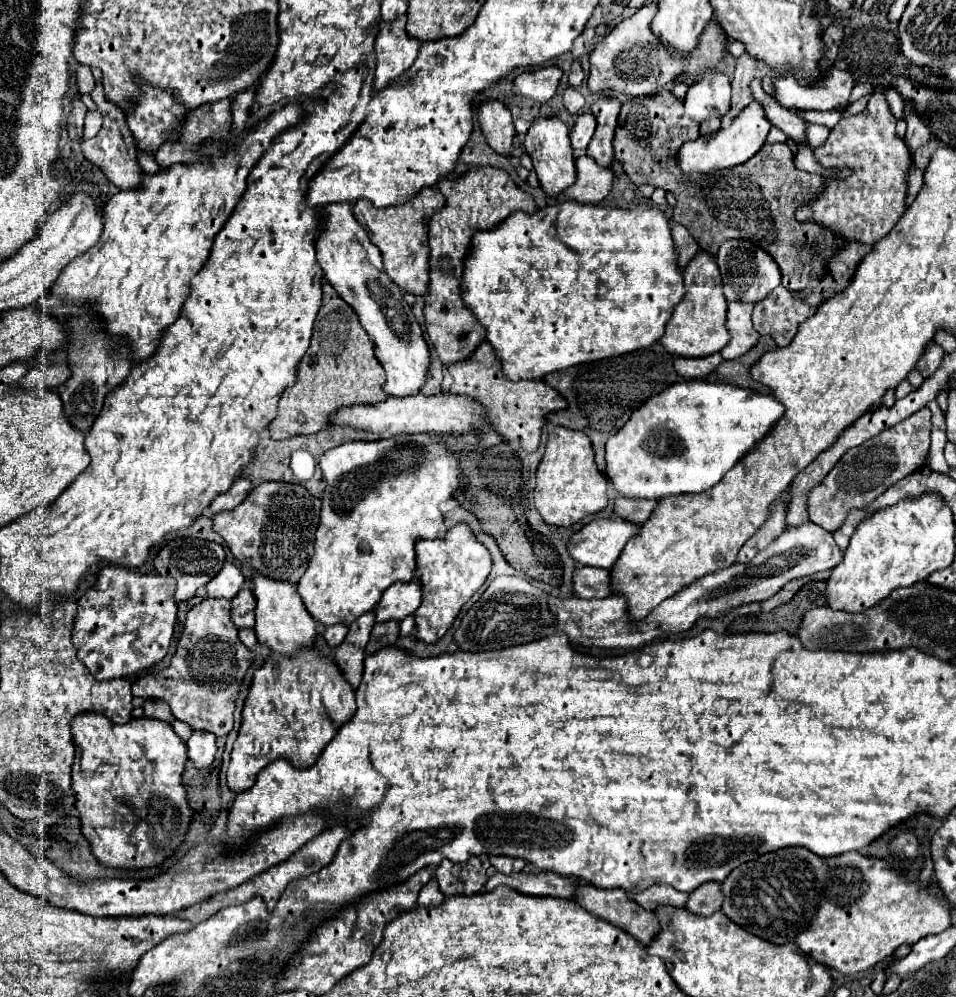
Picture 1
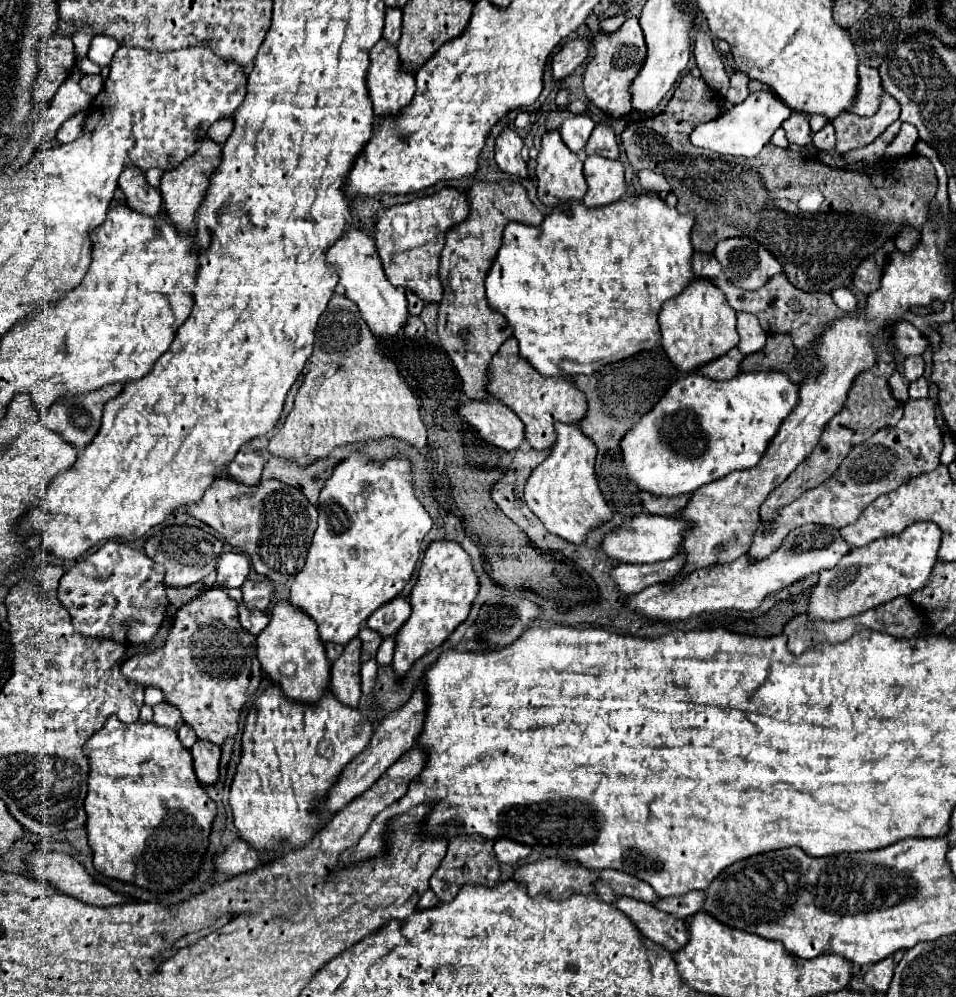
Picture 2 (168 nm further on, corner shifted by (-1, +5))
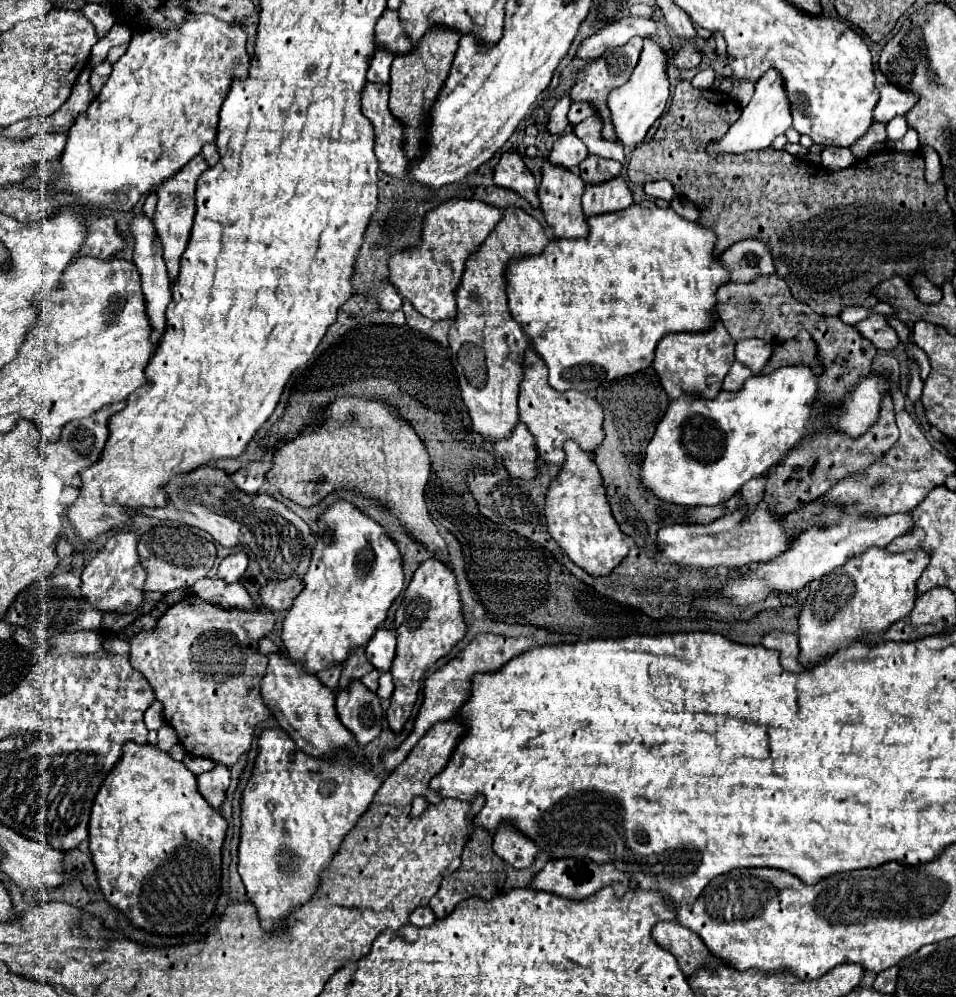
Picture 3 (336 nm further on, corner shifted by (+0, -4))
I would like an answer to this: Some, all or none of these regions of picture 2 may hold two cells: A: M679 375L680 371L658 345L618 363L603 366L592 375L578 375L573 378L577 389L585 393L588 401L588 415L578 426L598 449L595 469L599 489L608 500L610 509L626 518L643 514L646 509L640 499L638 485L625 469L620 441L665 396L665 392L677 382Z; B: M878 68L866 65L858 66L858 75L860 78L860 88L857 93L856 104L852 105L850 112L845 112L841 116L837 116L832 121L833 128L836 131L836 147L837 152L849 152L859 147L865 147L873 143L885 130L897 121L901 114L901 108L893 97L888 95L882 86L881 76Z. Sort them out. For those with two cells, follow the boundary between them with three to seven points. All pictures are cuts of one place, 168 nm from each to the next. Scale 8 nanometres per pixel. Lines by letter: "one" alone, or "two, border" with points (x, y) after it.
A: one
B: two, border (885, 91), (880, 97), (879, 107), (870, 116), (861, 116), (850, 111)

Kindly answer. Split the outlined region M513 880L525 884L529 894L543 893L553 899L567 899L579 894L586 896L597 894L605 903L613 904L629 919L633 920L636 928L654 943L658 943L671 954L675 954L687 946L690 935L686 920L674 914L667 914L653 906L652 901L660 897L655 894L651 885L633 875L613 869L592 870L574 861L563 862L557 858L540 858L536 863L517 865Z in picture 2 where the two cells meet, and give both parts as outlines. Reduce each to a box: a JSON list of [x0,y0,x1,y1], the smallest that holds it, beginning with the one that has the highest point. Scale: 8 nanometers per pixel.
[[513,858,660,904],[613,897,690,954]]

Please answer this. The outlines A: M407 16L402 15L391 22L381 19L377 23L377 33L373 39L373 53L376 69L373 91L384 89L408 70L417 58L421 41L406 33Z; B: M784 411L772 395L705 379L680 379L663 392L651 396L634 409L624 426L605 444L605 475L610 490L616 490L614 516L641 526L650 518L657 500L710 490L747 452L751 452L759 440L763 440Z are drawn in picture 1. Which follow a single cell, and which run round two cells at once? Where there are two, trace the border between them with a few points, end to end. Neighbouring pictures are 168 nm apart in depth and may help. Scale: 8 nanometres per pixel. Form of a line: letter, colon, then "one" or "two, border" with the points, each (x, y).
A: one
B: two, border (616, 496), (620, 495), (632, 500), (653, 498), (656, 501)

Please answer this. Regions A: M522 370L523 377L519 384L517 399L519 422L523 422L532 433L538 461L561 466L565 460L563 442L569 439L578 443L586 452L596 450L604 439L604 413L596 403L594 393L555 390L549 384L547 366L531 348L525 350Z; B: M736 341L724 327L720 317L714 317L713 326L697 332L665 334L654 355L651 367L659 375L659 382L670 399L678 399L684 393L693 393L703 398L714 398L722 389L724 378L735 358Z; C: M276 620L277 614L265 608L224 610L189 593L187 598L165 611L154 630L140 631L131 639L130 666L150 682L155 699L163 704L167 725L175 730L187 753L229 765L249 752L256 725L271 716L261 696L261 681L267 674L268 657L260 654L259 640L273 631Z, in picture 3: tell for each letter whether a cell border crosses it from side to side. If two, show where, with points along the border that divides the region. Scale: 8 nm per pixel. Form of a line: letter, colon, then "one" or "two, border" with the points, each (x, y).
A: one
B: one
C: one

